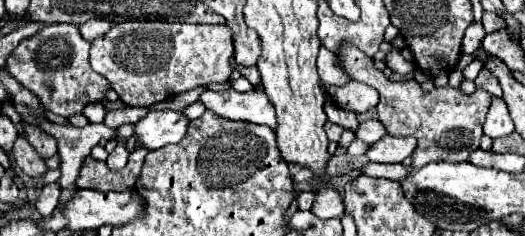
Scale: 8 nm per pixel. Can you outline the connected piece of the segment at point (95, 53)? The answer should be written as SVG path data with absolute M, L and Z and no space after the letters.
M134 20L134 22L120 22L112 24L112 28L92 40L90 48L90 66L94 72L104 76L108 84L118 92L120 100L128 106L152 106L166 100L170 94L182 94L198 86L226 82L230 78L232 66L232 36L228 26L216 24L170 24L170 22L148 22L148 20Z

